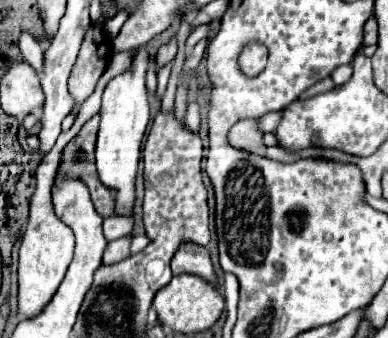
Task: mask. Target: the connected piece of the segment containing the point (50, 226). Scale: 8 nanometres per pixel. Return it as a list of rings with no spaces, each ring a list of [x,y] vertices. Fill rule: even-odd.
[[[101,78],[93,94],[82,104],[73,126],[59,136],[53,150],[43,158],[41,166],[35,172],[37,186],[35,186],[35,192],[29,202],[29,222],[27,222],[27,228],[25,228],[25,234],[21,240],[21,250],[19,250],[19,312],[25,318],[33,318],[35,314],[39,314],[41,308],[53,298],[53,294],[57,292],[57,288],[71,264],[71,258],[73,258],[75,236],[73,236],[71,228],[55,216],[53,204],[51,204],[51,188],[53,188],[55,172],[59,168],[59,160],[61,160],[61,152],[63,152],[65,144],[75,134],[78,134],[87,120],[100,111],[101,97],[105,88],[99,86],[99,82],[101,82]]]

